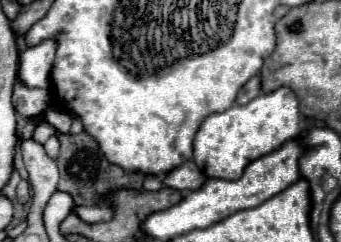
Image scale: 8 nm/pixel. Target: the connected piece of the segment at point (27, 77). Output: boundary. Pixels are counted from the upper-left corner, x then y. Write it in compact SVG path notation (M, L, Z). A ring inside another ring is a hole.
M42 40L34 48L26 48L20 56L20 78L30 88L50 88L50 64L54 64L58 42Z

